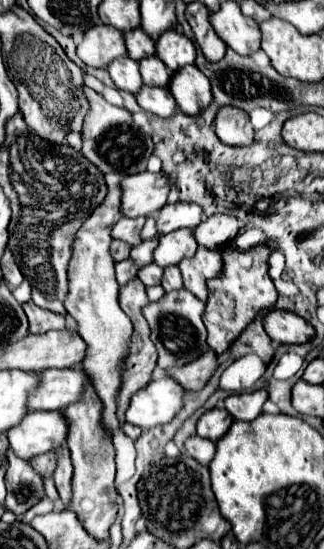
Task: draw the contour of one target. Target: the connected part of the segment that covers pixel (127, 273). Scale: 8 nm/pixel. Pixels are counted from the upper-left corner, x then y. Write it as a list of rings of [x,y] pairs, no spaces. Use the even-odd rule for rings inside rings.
[[[128,259],[128,265],[116,263],[116,279],[118,279],[120,285],[124,285],[124,283],[130,281],[130,279],[134,279],[136,273],[138,273],[138,269],[136,269],[136,265],[134,265],[132,259]]]

